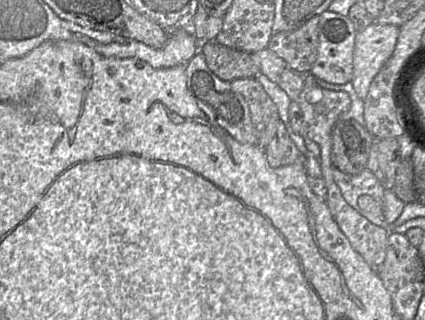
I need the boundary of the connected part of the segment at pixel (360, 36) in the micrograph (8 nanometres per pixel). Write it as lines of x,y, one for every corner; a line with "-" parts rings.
373,21
362,31
356,32
350,82
360,99
365,99
371,81
391,57
398,30
397,26

